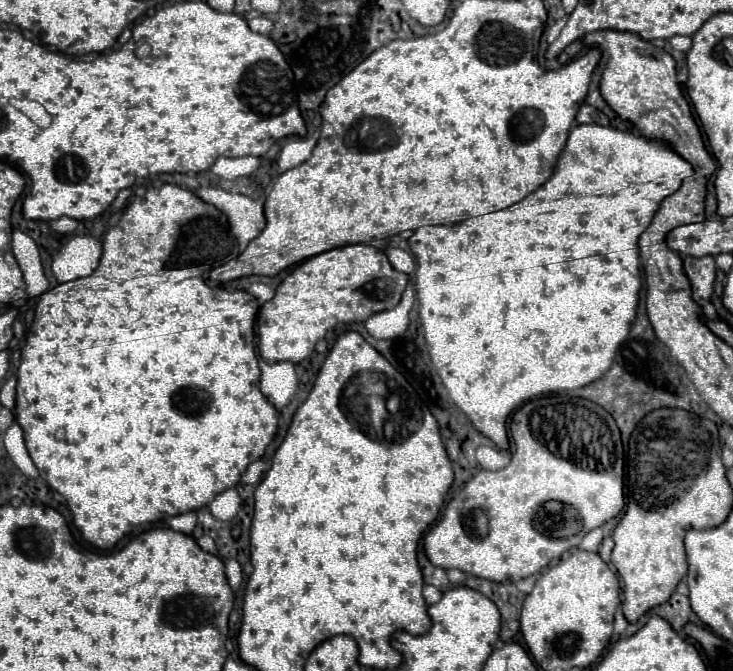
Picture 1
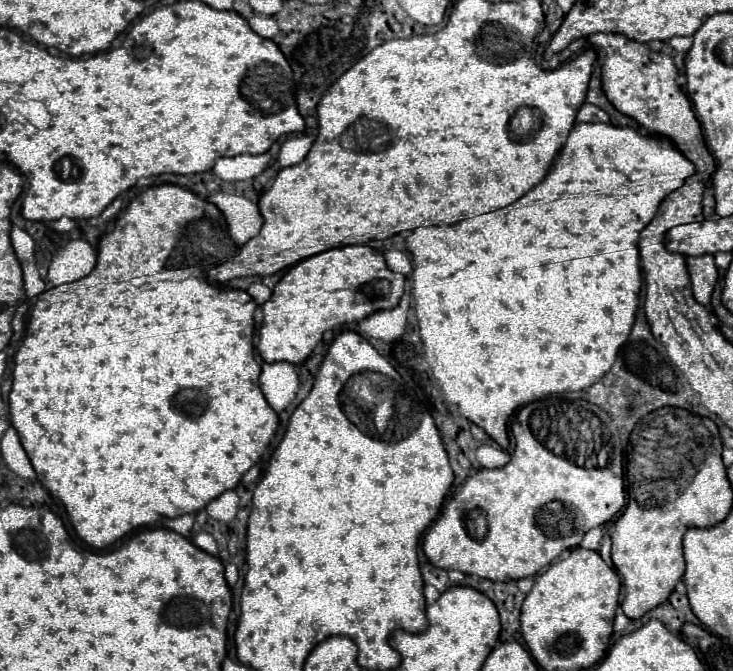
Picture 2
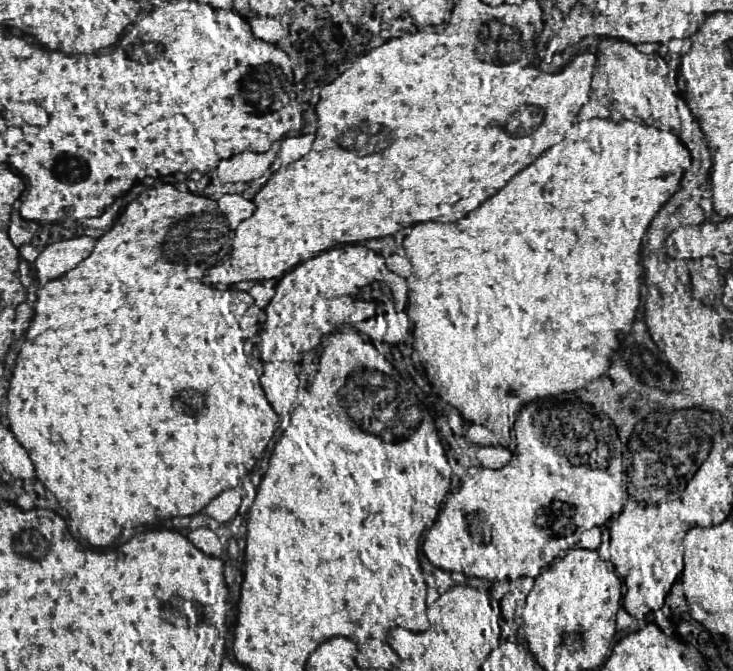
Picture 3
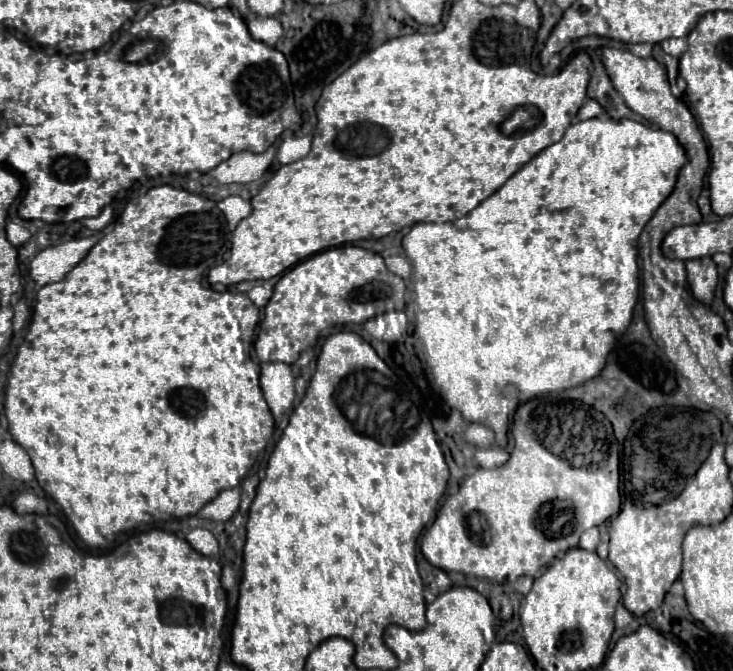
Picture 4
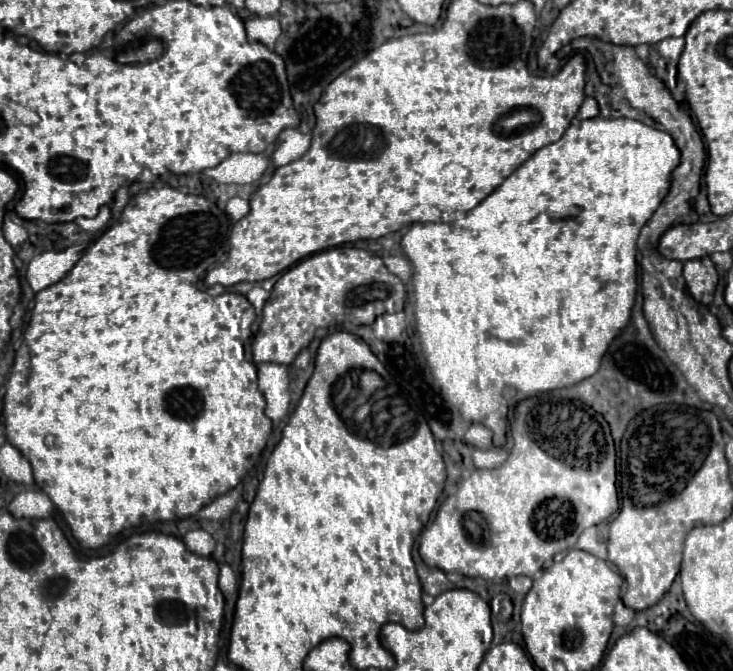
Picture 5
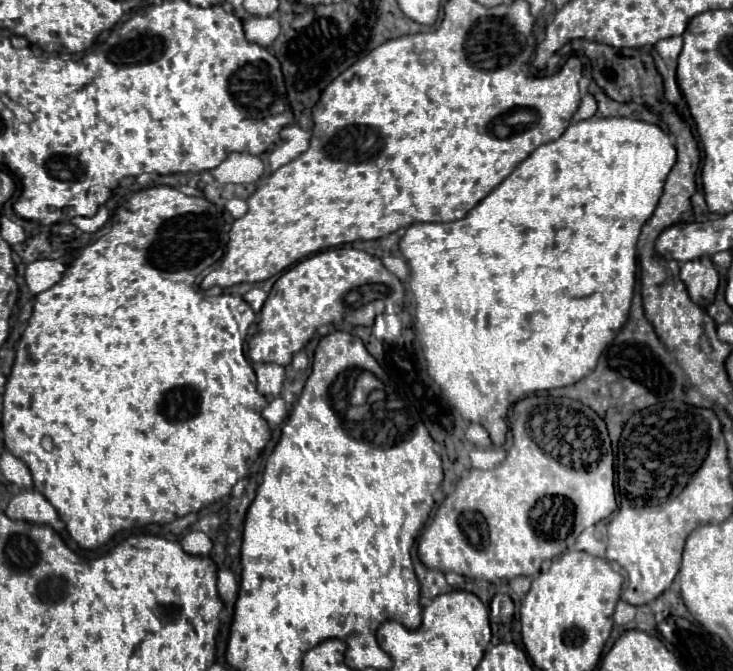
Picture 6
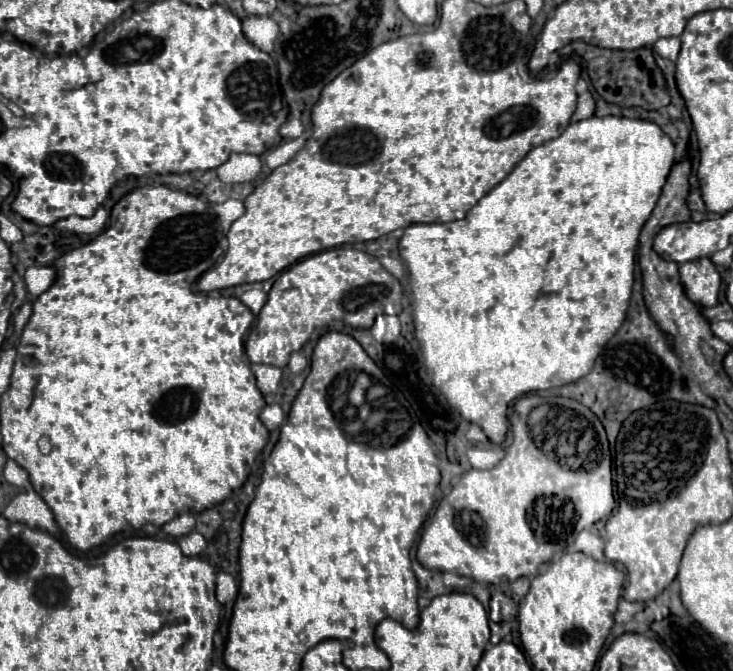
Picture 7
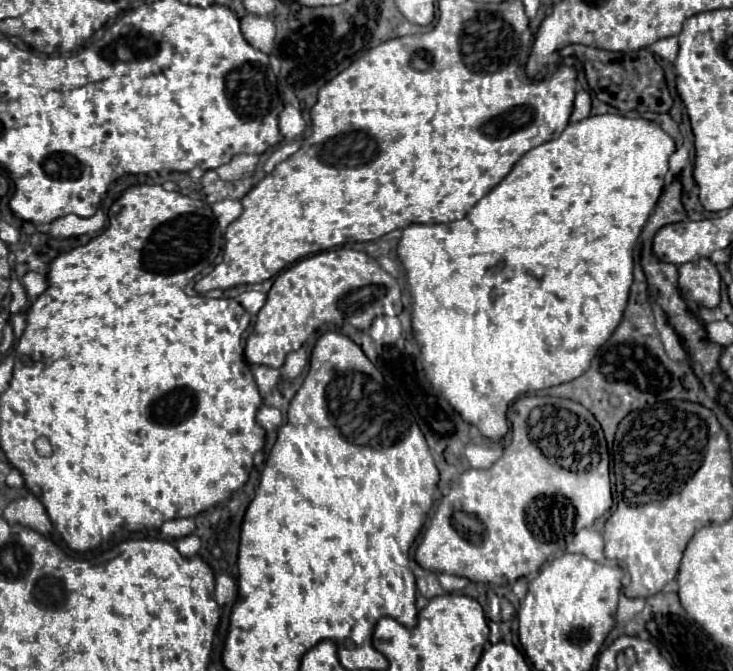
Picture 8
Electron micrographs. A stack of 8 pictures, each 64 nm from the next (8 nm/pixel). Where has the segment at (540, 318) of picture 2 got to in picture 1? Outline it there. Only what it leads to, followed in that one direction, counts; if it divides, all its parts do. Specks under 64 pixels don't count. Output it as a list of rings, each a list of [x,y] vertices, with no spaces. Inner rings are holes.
[[[582,124],[574,126],[568,138],[568,144],[560,156],[554,169],[554,176],[542,184],[536,192],[520,200],[518,204],[512,204],[510,208],[496,210],[478,218],[468,218],[460,224],[452,226],[422,226],[418,228],[410,242],[412,252],[418,258],[418,270],[416,270],[416,296],[420,304],[420,320],[424,326],[424,336],[428,342],[430,358],[450,392],[450,398],[454,404],[472,420],[472,424],[498,448],[508,450],[508,434],[506,434],[506,420],[508,416],[528,402],[530,398],[544,394],[544,392],[558,392],[558,390],[574,390],[582,388],[594,380],[598,380],[608,368],[612,366],[612,360],[616,356],[622,342],[626,340],[632,322],[636,318],[638,308],[638,292],[640,292],[640,250],[638,250],[638,238],[640,234],[650,226],[660,202],[674,194],[682,180],[692,176],[692,166],[678,156],[674,150],[666,148],[662,142],[648,140],[637,136],[631,131],[614,130],[598,124]]]

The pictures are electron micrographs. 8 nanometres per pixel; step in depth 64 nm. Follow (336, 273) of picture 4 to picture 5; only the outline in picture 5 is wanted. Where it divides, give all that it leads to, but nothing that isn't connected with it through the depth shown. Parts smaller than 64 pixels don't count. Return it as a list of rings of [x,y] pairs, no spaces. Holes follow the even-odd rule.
[[[355,246],[318,252],[286,270],[274,284],[262,312],[260,330],[253,337],[253,361],[288,366],[302,348],[308,348],[318,328],[342,322],[372,324],[383,313],[402,311],[404,304],[404,286],[398,276],[388,272],[380,256]]]

